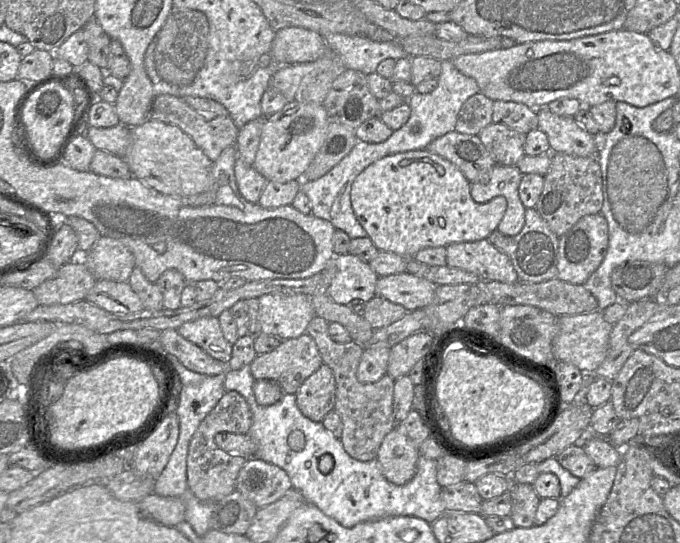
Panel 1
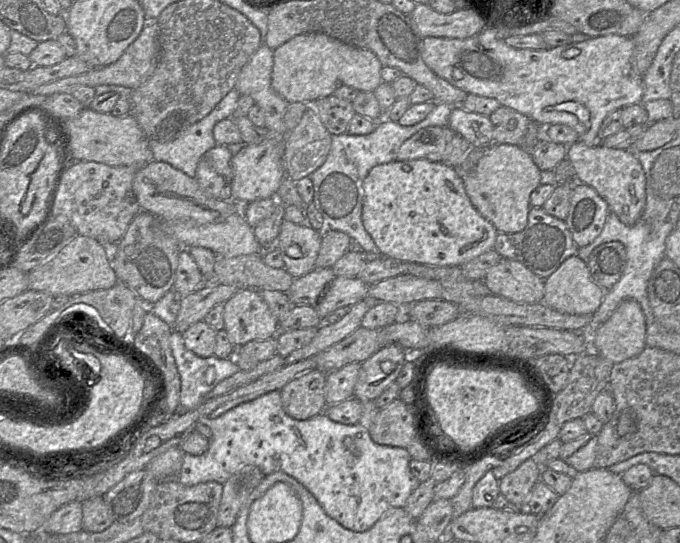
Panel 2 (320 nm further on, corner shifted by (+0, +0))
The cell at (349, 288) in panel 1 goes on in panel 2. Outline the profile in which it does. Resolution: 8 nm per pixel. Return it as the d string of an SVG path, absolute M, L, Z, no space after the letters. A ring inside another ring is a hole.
M331 267L314 268L306 275L294 279L286 294L294 305L315 306L335 277Z

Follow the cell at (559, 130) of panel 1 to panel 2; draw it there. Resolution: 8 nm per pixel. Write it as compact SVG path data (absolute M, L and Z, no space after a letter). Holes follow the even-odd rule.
M576 141L567 146L566 158L575 169L575 181L595 189L622 223L633 225L638 221L646 203L646 180L634 151L607 148L600 142L589 147Z

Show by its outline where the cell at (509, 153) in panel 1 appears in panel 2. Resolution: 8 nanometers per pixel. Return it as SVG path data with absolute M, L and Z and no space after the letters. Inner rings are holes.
M455 106L449 117L449 127L466 139L472 148L484 148L493 143L494 127L489 116L468 112Z

